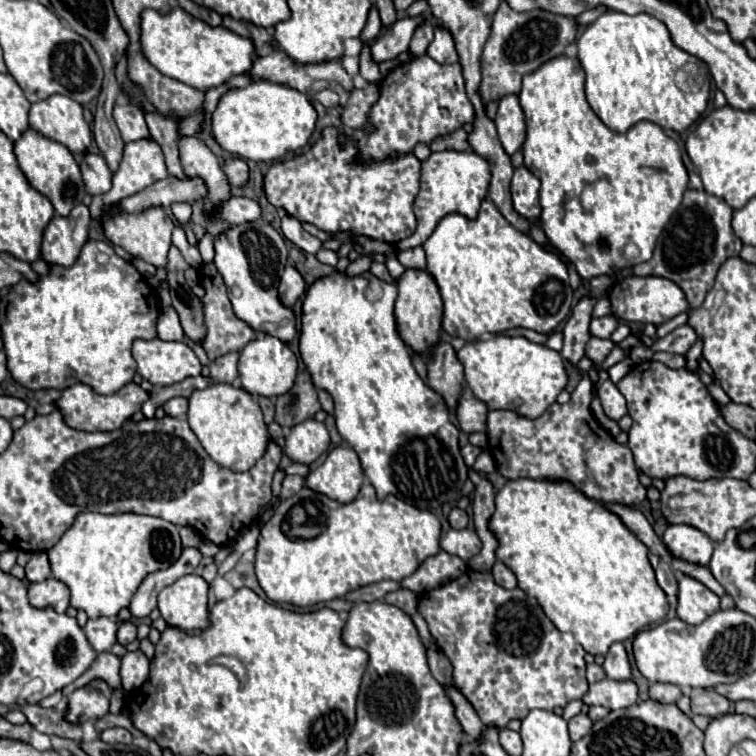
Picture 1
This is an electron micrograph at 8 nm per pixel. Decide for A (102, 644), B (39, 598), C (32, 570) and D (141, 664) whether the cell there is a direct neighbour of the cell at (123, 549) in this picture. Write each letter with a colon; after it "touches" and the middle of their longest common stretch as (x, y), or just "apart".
A: touches (103, 616)
B: touches (66, 585)
C: touches (49, 563)
D: apart

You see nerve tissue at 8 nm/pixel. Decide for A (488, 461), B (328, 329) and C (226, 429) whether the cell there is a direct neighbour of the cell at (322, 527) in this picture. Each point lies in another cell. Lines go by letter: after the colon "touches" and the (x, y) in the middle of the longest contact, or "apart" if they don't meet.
A: apart
B: touches (399, 498)
C: apart

